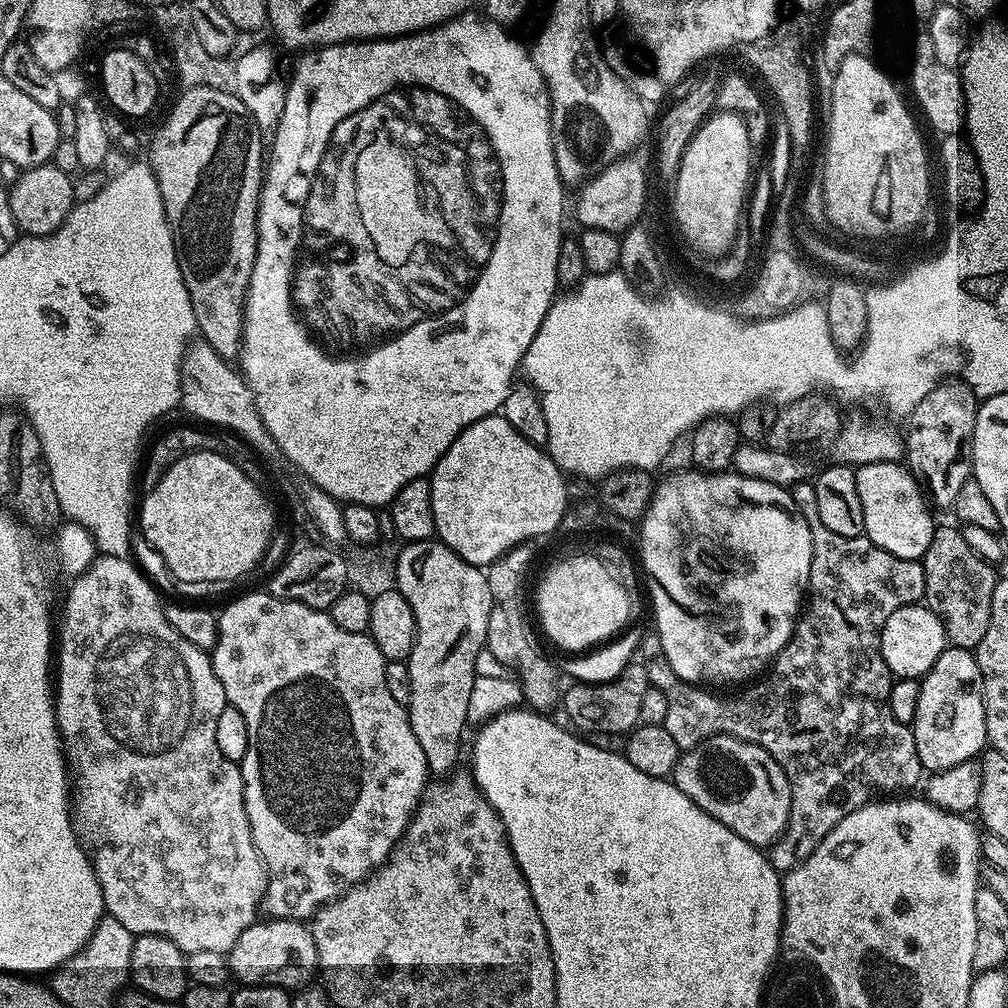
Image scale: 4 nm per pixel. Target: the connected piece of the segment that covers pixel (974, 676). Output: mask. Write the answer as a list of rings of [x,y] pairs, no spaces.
[[[945,647],[938,662],[934,662],[932,669],[920,680],[918,710],[910,727],[916,739],[921,769],[929,773],[975,761],[985,751],[988,731],[984,687],[975,651]]]

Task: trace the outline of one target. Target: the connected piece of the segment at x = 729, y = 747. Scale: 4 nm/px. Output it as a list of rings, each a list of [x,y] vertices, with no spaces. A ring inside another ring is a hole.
[[[712,736],[701,744],[695,744],[693,748],[681,751],[680,761],[676,763],[670,779],[703,812],[722,822],[722,826],[734,830],[738,838],[755,844],[761,850],[775,844],[788,825],[792,801],[790,782],[780,763],[762,746],[752,744],[749,740],[739,740],[737,736]]]

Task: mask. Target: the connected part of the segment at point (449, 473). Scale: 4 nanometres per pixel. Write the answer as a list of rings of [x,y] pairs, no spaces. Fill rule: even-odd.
[[[503,414],[487,416],[478,422],[474,422],[466,430],[462,430],[462,434],[458,434],[458,438],[450,446],[450,450],[446,450],[446,454],[442,454],[442,458],[432,469],[430,479],[432,481],[432,509],[434,510],[436,536],[447,548],[454,550],[463,560],[471,564],[490,565],[500,555],[509,552],[517,544],[535,541],[535,536],[544,536],[547,532],[554,531],[559,524],[563,525],[565,523],[566,513],[570,507],[568,488],[564,485],[565,473],[552,461],[551,455],[543,447],[529,442],[510,424]]]

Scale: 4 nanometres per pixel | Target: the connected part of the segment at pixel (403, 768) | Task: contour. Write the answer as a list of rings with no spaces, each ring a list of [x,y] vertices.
[[[267,590],[248,592],[245,596],[230,601],[225,606],[224,613],[219,613],[218,623],[220,633],[216,635],[216,647],[210,652],[212,669],[214,674],[218,674],[218,682],[222,682],[225,701],[236,708],[242,718],[246,718],[246,726],[250,730],[248,749],[239,765],[244,779],[244,801],[246,814],[250,818],[254,846],[268,868],[268,889],[262,908],[269,917],[277,920],[308,922],[315,916],[317,908],[323,908],[325,904],[347,892],[353,884],[359,884],[388,859],[400,841],[400,835],[408,829],[412,813],[420,804],[420,795],[429,783],[426,754],[422,746],[418,746],[418,738],[414,738],[407,707],[394,702],[390,689],[386,687],[386,661],[371,636],[362,632],[350,634],[334,623],[327,611],[311,608],[302,602],[280,600]]]

